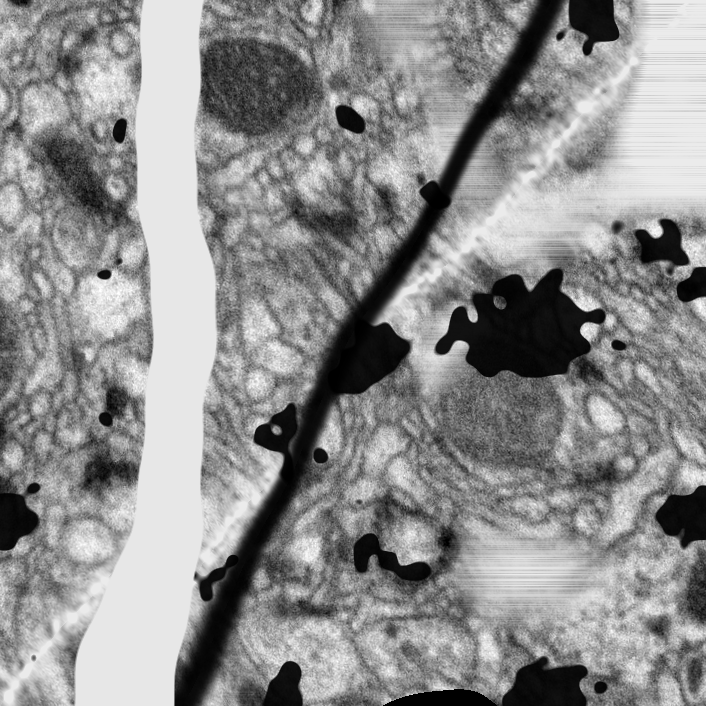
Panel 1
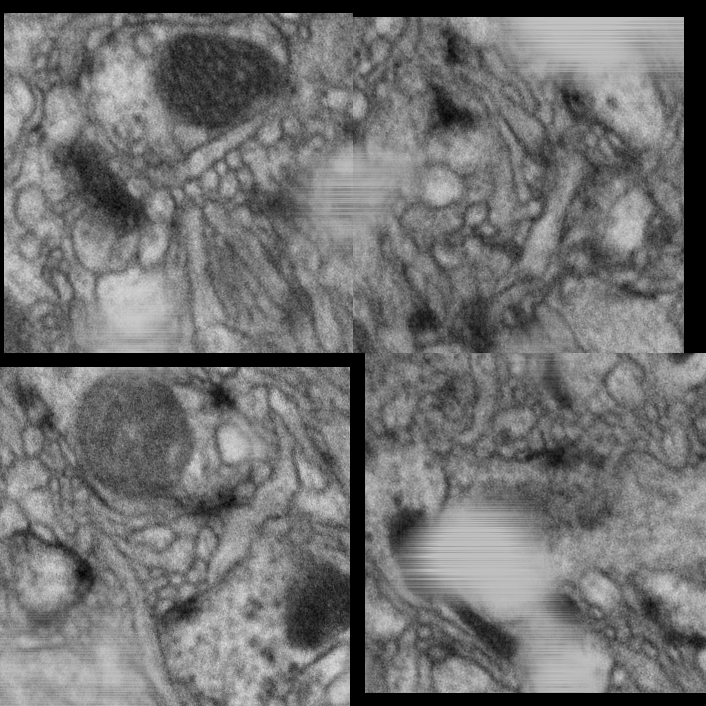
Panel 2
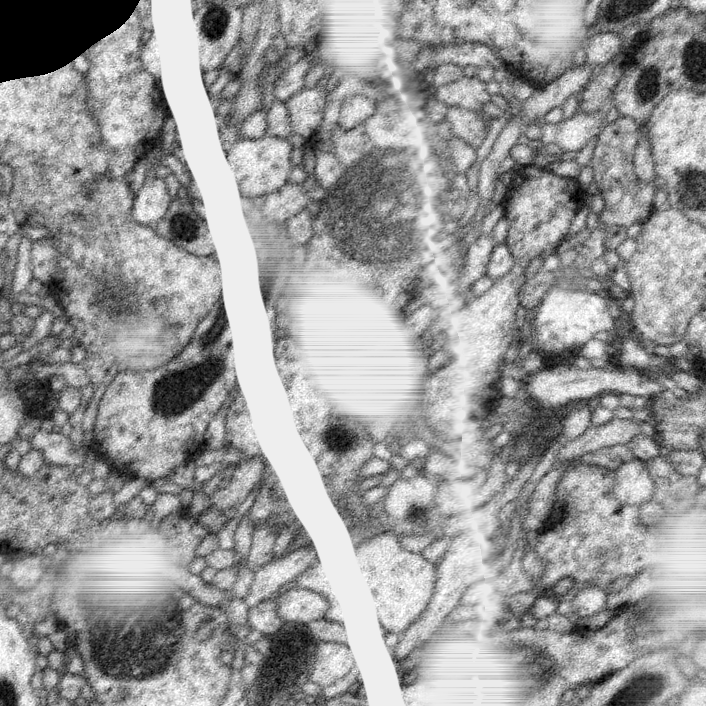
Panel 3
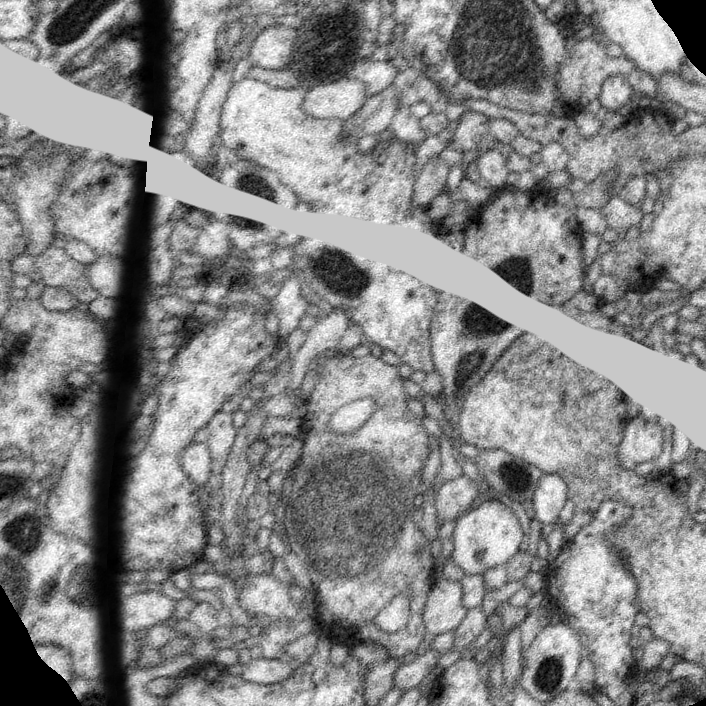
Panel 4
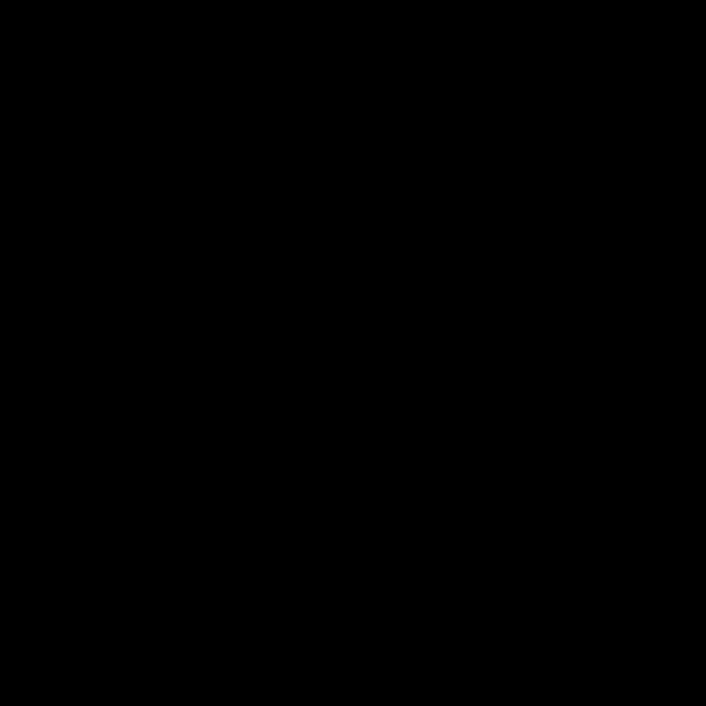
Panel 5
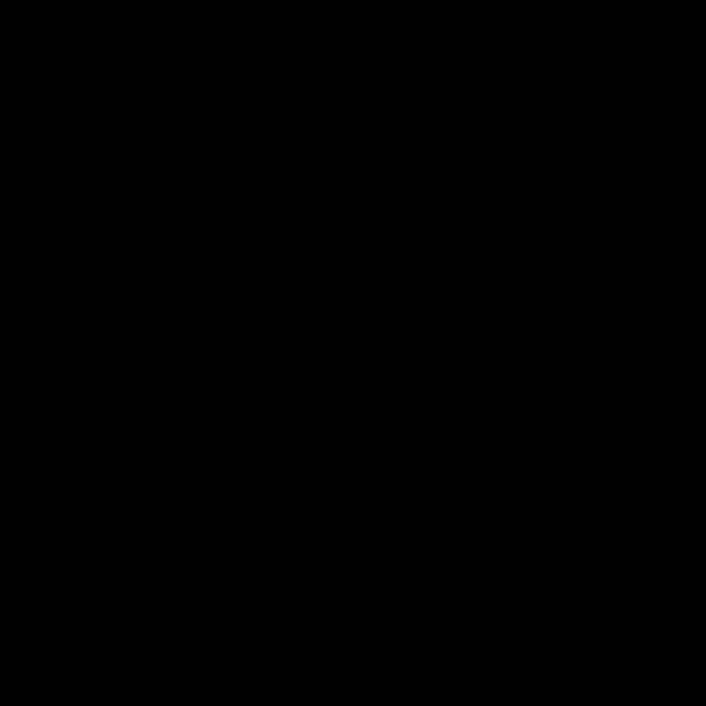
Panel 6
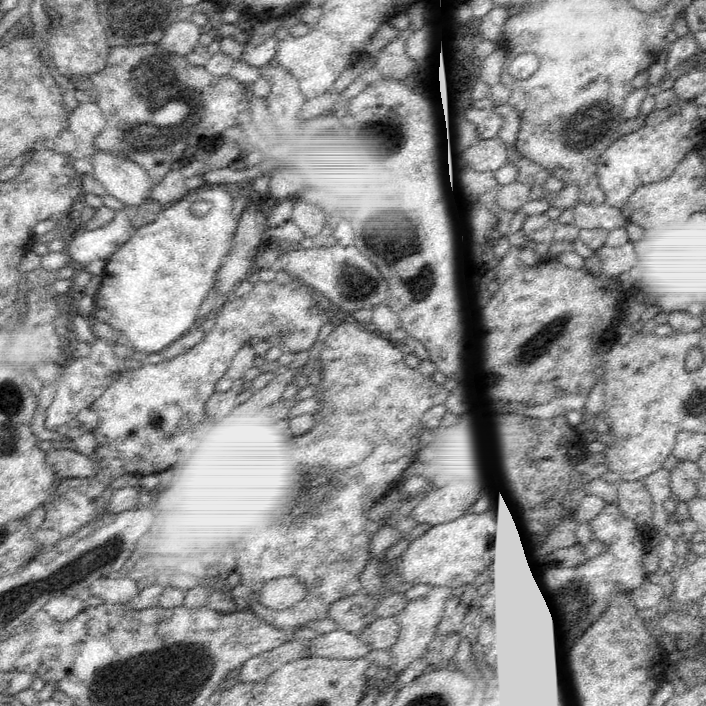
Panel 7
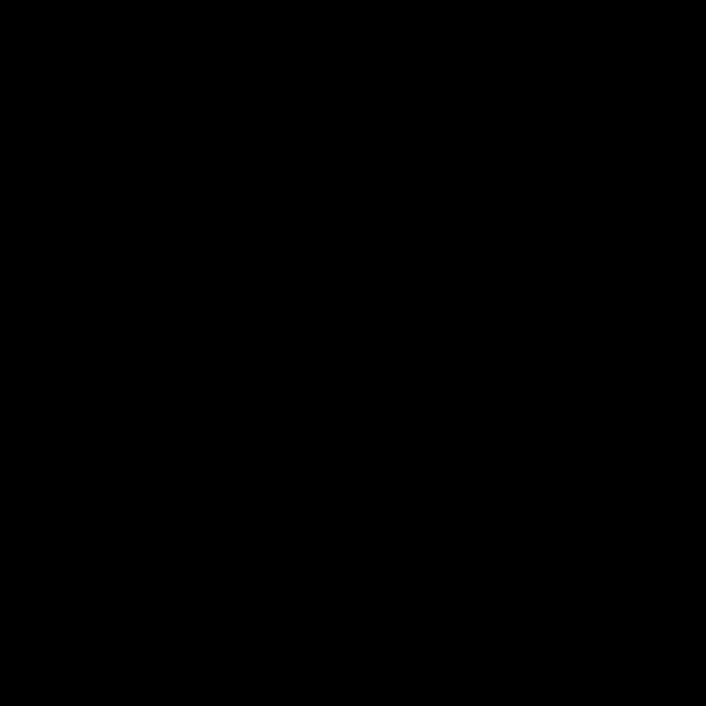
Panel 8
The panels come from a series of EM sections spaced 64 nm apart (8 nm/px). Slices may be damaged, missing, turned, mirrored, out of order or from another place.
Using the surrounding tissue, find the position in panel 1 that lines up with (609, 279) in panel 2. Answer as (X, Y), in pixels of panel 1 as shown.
(283, 595)

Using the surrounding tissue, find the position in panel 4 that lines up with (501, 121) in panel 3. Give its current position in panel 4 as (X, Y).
(233, 608)

